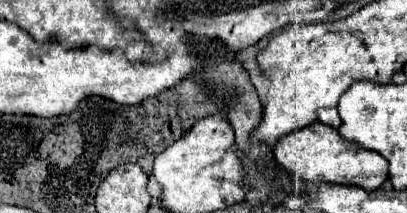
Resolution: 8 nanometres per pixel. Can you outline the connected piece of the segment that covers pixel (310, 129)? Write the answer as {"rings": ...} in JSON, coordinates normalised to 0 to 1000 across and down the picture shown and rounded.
{"rings":[[[789,573],[749,592],[740,610],[710,620],[686,648],[671,685],[671,732],[686,779],[710,798],[720,826],[749,854],[799,854],[799,864],[857,864],[897,883],[902,901],[926,892],[951,845],[951,751],[921,714],[877,695],[838,657],[838,629],[823,601],[808,601]]]}

